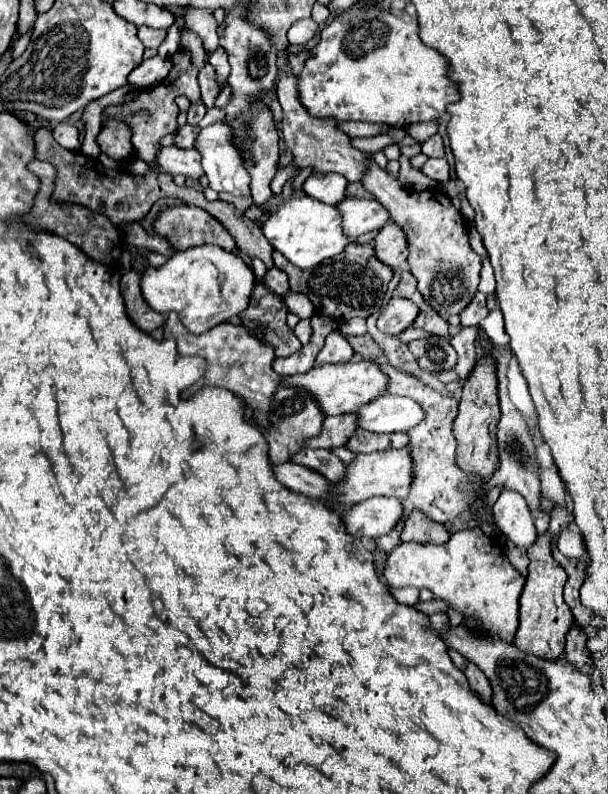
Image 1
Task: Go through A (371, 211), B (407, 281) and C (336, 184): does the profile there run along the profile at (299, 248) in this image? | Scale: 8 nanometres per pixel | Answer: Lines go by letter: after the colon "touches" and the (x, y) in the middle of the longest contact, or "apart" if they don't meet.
A: touches (341, 224)
B: apart
C: touches (319, 200)

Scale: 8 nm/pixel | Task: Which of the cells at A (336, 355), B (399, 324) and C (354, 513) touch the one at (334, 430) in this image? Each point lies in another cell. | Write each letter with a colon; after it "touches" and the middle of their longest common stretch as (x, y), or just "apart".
A: apart
B: apart
C: apart

